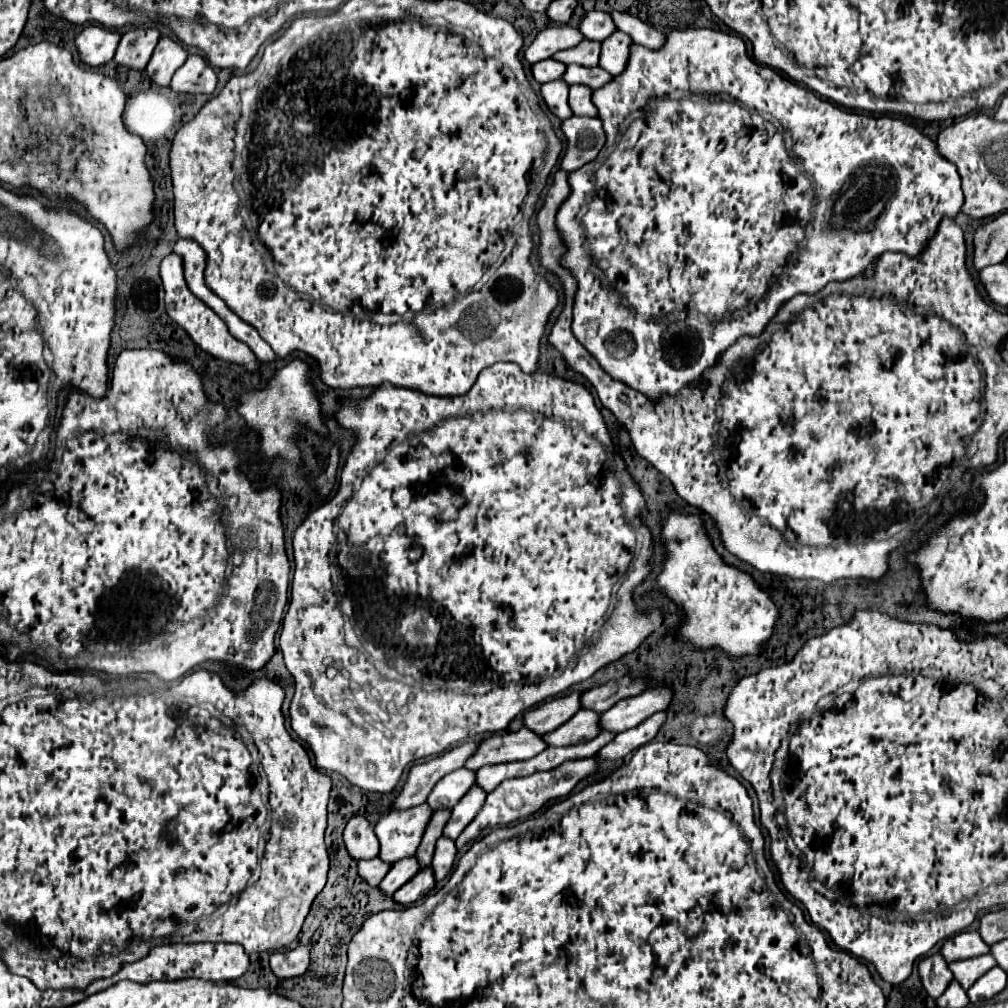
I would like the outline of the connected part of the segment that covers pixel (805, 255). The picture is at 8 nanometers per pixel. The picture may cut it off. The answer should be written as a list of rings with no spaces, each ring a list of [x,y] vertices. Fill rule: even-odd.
[[[687,28],[687,30],[673,30],[673,32],[669,32],[669,34],[667,34],[667,42],[665,42],[665,48],[661,48],[661,50],[649,50],[649,48],[645,48],[645,46],[639,46],[639,44],[633,44],[633,48],[631,48],[631,56],[629,56],[629,64],[627,64],[627,68],[625,68],[625,72],[623,72],[623,74],[621,74],[621,76],[615,76],[615,78],[613,78],[613,82],[609,82],[609,84],[605,84],[605,88],[599,88],[599,90],[595,90],[595,92],[593,92],[593,104],[595,104],[595,106],[597,106],[597,110],[599,110],[599,112],[601,112],[601,114],[599,114],[599,116],[601,116],[601,120],[603,120],[603,122],[605,122],[605,124],[603,124],[603,128],[605,128],[605,132],[607,132],[607,144],[605,144],[605,148],[607,148],[607,152],[611,152],[611,150],[613,150],[613,148],[615,148],[615,150],[613,150],[613,152],[611,152],[611,154],[609,154],[609,156],[607,156],[607,160],[605,160],[605,162],[603,162],[603,166],[601,166],[601,158],[597,158],[597,160],[595,160],[595,162],[589,162],[589,164],[587,164],[587,166],[585,166],[585,168],[579,168],[579,170],[577,170],[577,172],[573,172],[573,174],[571,174],[571,176],[569,176],[569,184],[571,184],[571,190],[573,190],[573,192],[571,192],[571,196],[569,196],[569,200],[565,200],[565,204],[561,204],[561,208],[559,208],[559,212],[557,212],[557,228],[559,228],[559,232],[561,232],[561,234],[563,234],[563,238],[565,238],[565,244],[567,244],[567,248],[569,248],[569,250],[567,250],[567,254],[565,254],[565,256],[563,256],[563,260],[565,260],[565,266],[567,266],[567,268],[571,268],[571,270],[573,270],[573,274],[575,274],[575,276],[577,276],[577,280],[579,280],[579,292],[577,292],[577,298],[575,298],[575,308],[573,308],[573,330],[575,330],[575,336],[577,336],[577,340],[579,340],[579,342],[581,342],[581,344],[583,344],[583,346],[585,346],[585,348],[587,348],[587,350],[589,350],[589,352],[591,352],[591,354],[593,354],[593,356],[595,356],[595,358],[597,358],[597,360],[599,360],[599,364],[601,364],[601,368],[603,368],[603,370],[605,370],[605,372],[607,372],[607,374],[609,374],[609,376],[613,376],[613,378],[615,378],[615,380],[621,380],[621,382],[625,382],[625,384],[629,384],[629,386],[631,386],[631,388],[637,388],[637,390],[639,390],[639,392],[645,392],[645,396],[649,396],[649,398],[651,398],[651,400],[659,400],[659,398],[661,398],[661,396],[665,396],[665,394],[671,394],[671,396],[673,396],[673,394],[677,394],[677,392],[679,392],[679,390],[681,390],[681,388],[683,388],[683,386],[685,386],[685,384],[687,384],[687,382],[697,382],[697,380],[701,380],[701,376],[703,376],[703,370],[705,370],[705,368],[709,368],[709,366],[713,366],[713,364],[715,364],[715,362],[717,362],[717,356],[719,356],[719,354],[721,354],[721,352],[723,352],[723,350],[727,350],[727,348],[729,348],[729,346],[731,346],[731,344],[733,344],[733,342],[735,342],[735,340],[737,340],[737,338],[739,338],[739,336],[743,336],[743,334],[751,334],[751,336],[757,336],[757,334],[761,334],[761,332],[763,332],[763,328],[765,328],[765,326],[767,326],[767,322],[769,322],[769,320],[771,320],[771,318],[773,318],[773,316],[775,316],[775,314],[777,314],[777,310],[779,310],[779,306],[781,306],[781,304],[783,304],[783,302],[787,302],[787,300],[789,300],[789,298],[793,298],[793,296],[795,296],[795,294],[815,294],[815,292],[819,292],[819,290],[821,290],[821,288],[823,288],[823,286],[825,286],[825,284],[827,284],[827,282],[831,282],[831,280],[839,280],[839,282],[843,282],[843,280],[849,280],[849,278],[855,278],[855,276],[859,276],[859,274],[863,274],[863,272],[867,272],[867,270],[871,270],[871,268],[873,268],[873,262],[875,262],[875,260],[877,260],[877,258],[879,258],[879,256],[881,256],[881,254],[883,254],[883,252],[905,252],[905,254],[907,254],[907,256],[917,256],[917,254],[919,254],[919,252],[921,252],[921,250],[923,250],[923,248],[925,248],[925,244],[927,244],[927,240],[929,240],[929,238],[931,238],[931,236],[933,236],[933,234],[935,234],[935,230],[937,230],[937,226],[939,226],[939,222],[941,222],[941,218],[943,218],[943,216],[949,216],[949,218],[955,218],[955,216],[957,216],[957,212],[959,212],[959,210],[961,210],[961,204],[963,204],[963,192],[961,192],[961,178],[959,178],[959,174],[957,174],[957,168],[955,168],[955,166],[953,166],[953,164],[951,164],[951,162],[949,162],[949,160],[947,160],[947,162],[945,162],[945,158],[943,158],[943,156],[941,156],[941,154],[939,154],[939,152],[937,152],[937,148],[935,148],[935,142],[933,142],[933,140],[929,140],[929,138],[927,138],[927,136],[923,136],[923,134],[921,134],[921,132],[919,132],[919,130],[917,130],[917,128],[915,128],[915,126],[911,126],[911,124],[907,124],[907,122],[903,122],[903,120],[899,120],[899,118],[889,118],[889,116],[865,116],[865,114],[857,114],[857,112],[847,112],[847,110],[843,110],[843,108],[839,108],[839,106],[835,106],[835,104],[829,104],[829,102],[827,102],[827,100],[821,100],[821,98],[819,98],[819,96],[815,96],[815,94],[813,94],[813,92],[811,92],[811,90],[809,90],[809,89],[807,89],[807,88],[803,88],[803,86],[799,86],[799,84],[795,84],[795,82],[791,82],[791,80],[787,80],[787,78],[783,78],[783,76],[781,76],[781,74],[777,74],[777,72],[775,72],[775,70],[771,70],[771,68],[765,68],[765,66],[763,66],[763,64],[759,64],[759,62],[755,62],[755,60],[751,60],[751,58],[749,58],[749,56],[747,56],[747,50],[745,50],[745,42],[743,42],[743,40],[741,40],[741,38],[739,38],[739,36],[735,36],[735,34],[727,34],[727,32],[719,32],[719,30],[707,30],[707,28],[699,28],[699,30],[695,30],[695,28]],[[675,90],[687,90],[687,92],[693,92],[693,94],[707,94],[707,96],[687,96],[687,98],[681,98],[681,100],[677,100],[677,102],[673,102],[673,100],[669,100],[669,98],[667,98],[667,100],[663,100],[663,102],[659,102],[659,104],[657,104],[657,106],[655,106],[655,108],[647,108],[647,110],[643,110],[643,109],[645,109],[645,108],[646,108],[646,107],[647,107],[647,106],[649,106],[649,105],[651,105],[651,104],[652,104],[652,103],[653,103],[653,101],[654,101],[654,100],[655,100],[655,99],[656,99],[656,98],[663,98],[663,96],[667,96],[667,94],[671,94],[671,92],[675,92]],[[729,96],[731,96],[731,98],[735,98],[735,100],[739,100],[739,102],[741,102],[741,104],[743,104],[743,106],[749,106],[749,108],[757,108],[757,112],[758,112],[758,113],[760,113],[760,114],[757,114],[757,112],[749,112],[749,110],[745,110],[745,108],[741,108],[741,106],[737,106],[737,104],[735,104],[735,102],[727,102],[727,100],[731,100],[731,99],[730,99],[730,98],[729,98]],[[638,110],[643,110],[643,112],[641,112],[641,118],[637,118],[637,120],[633,120],[633,124],[631,124],[631,126],[629,126],[629,128],[627,128],[627,116],[631,116],[631,114],[632,114],[632,113],[633,113],[633,112],[635,112],[635,111],[638,111]],[[761,114],[762,114],[762,115],[763,115],[763,114],[764,114],[764,115],[765,115],[765,116],[768,116],[768,117],[769,117],[769,120],[771,120],[771,122],[773,122],[773,124],[774,124],[774,125],[775,125],[775,126],[776,126],[776,127],[777,127],[777,128],[775,128],[775,126],[771,126],[771,124],[769,124],[769,122],[765,122],[765,120],[763,120],[763,116],[761,116]],[[781,128],[783,128],[783,130],[785,130],[785,134],[789,134],[789,136],[791,136],[791,138],[792,138],[792,141],[793,141],[793,146],[792,146],[792,151],[790,151],[790,143],[786,143],[786,142],[785,142],[785,141],[784,141],[784,139],[783,139],[783,136],[781,136],[781,134],[779,134],[779,132],[781,132]],[[789,155],[790,155],[790,156],[792,156],[792,157],[793,157],[793,158],[795,158],[795,162],[797,162],[797,164],[803,164],[803,168],[805,168],[805,172],[807,172],[807,176],[809,176],[809,178],[811,178],[811,180],[810,180],[810,179],[809,179],[809,178],[808,178],[808,177],[807,177],[807,176],[806,176],[806,175],[805,175],[805,174],[799,174],[799,175],[798,175],[798,176],[796,176],[796,177],[795,177],[795,178],[793,178],[793,179],[791,179],[791,180],[790,180],[790,181],[789,181]],[[593,176],[595,176],[595,198],[593,198],[593,202],[591,202],[591,206],[589,206],[589,212],[587,212],[587,214],[585,214],[585,218],[583,218],[583,224],[585,224],[585,230],[583,230],[583,226],[581,226],[581,224],[579,224],[579,220],[575,220],[575,218],[577,218],[577,212],[579,212],[579,208],[581,208],[581,206],[583,206],[583,204],[585,204],[585,202],[587,202],[587,198],[589,198],[589,194],[593,194]],[[812,214],[813,214],[813,220],[811,220],[811,226],[813,226],[813,228],[811,228],[811,230],[809,230],[809,238],[807,238],[807,240],[805,240],[805,232],[803,232],[803,234],[799,234],[799,224],[797,224],[797,234],[795,234],[795,228],[793,228],[793,222],[797,222],[797,221],[798,221],[798,222],[800,222],[800,221],[801,221],[801,222],[804,222],[804,223],[805,223],[805,222],[808,222],[808,221],[809,221],[809,220],[810,220],[810,219],[811,219],[811,218],[812,218]],[[593,260],[595,260],[595,262],[597,262],[597,264],[599,264],[599,268],[601,268],[601,270],[603,270],[603,272],[605,272],[605,274],[607,274],[607,278],[609,278],[609,280],[611,280],[611,282],[613,282],[613,284],[615,284],[615,288],[617,288],[617,290],[619,290],[619,294],[621,294],[621,296],[623,296],[623,298],[625,298],[625,300],[627,300],[627,302],[629,302],[629,306],[627,306],[627,304],[625,304],[625,302],[623,302],[623,300],[622,300],[622,299],[621,299],[621,296],[618,296],[618,294],[617,294],[617,292],[615,292],[615,289],[614,289],[614,288],[611,288],[611,289],[610,289],[610,290],[608,290],[608,289],[607,289],[607,288],[605,288],[605,287],[604,287],[604,286],[603,286],[603,285],[602,285],[602,280],[603,280],[603,276],[601,276],[601,274],[597,274],[597,272],[596,272],[596,270],[595,270],[595,269],[594,269],[594,267],[593,267]],[[675,310],[697,310],[697,312],[681,312],[681,328],[679,328],[679,326],[677,326],[677,328],[673,328],[673,330],[669,330],[669,328],[667,328],[667,326],[663,326],[663,327],[662,327],[662,326],[660,326],[660,325],[659,325],[659,321],[660,321],[660,320],[663,320],[663,319],[665,319],[665,317],[661,317],[661,316],[667,316],[667,314],[671,314],[671,312],[675,312]]]

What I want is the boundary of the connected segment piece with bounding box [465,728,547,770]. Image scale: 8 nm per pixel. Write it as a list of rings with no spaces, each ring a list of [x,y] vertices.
[[[521,728],[519,732],[495,734],[481,742],[481,748],[471,756],[465,768],[479,770],[487,764],[501,764],[501,762],[515,762],[515,760],[529,760],[541,754],[547,748],[547,742],[541,734],[535,734],[529,728]]]

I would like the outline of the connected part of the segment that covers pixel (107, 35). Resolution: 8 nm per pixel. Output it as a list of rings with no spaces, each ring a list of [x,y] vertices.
[[[91,24],[75,38],[75,44],[85,64],[101,66],[113,60],[119,40],[121,40],[121,34],[117,30],[109,30],[109,28]]]

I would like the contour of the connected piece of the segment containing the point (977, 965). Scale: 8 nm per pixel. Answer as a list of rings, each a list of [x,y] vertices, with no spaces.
[[[991,954],[977,956],[977,958],[967,958],[967,960],[957,960],[949,964],[949,970],[953,972],[955,980],[969,990],[977,978],[981,978],[985,972],[989,972],[993,966],[997,966],[997,960]]]

